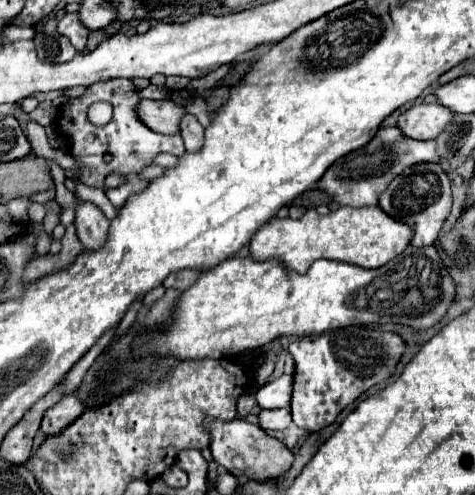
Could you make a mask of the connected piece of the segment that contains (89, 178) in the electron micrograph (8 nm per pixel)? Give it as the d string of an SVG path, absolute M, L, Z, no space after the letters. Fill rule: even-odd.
M111 79L111 81L103 81L103 83L95 83L91 85L83 97L67 103L61 107L55 125L61 133L71 137L71 155L83 165L81 169L81 183L89 185L89 187L97 187L103 189L105 195L109 197L109 201L115 205L115 209L119 209L125 199L135 193L141 191L147 181L139 181L137 173L147 167L151 163L151 159L157 153L171 153L171 155L181 155L185 151L183 147L183 139L181 135L161 135L155 133L151 129L147 129L139 119L135 107L139 101L139 95L135 93L135 87L131 85L129 79ZM95 101L107 101L113 105L113 117L107 125L93 125L87 119L87 109L95 103ZM125 107L125 109L119 109ZM109 173L121 173L125 177L125 183L119 187L105 187L105 177Z

